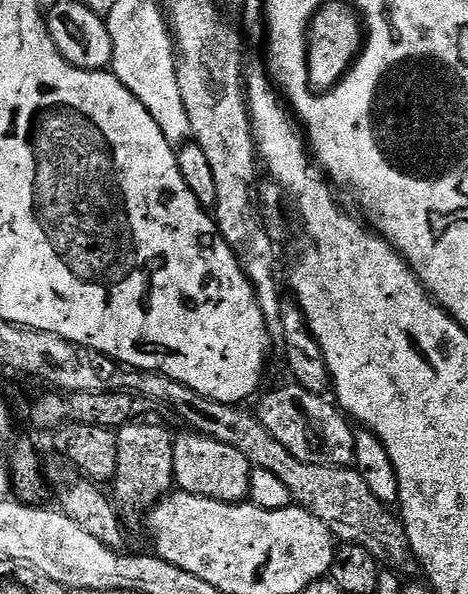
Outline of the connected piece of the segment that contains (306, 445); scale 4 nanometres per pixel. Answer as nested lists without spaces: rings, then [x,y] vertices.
[[[297,384],[272,390],[260,402],[258,417],[266,432],[298,460],[319,466],[351,467],[356,460],[356,435],[353,423],[339,406],[319,393],[307,391]]]

